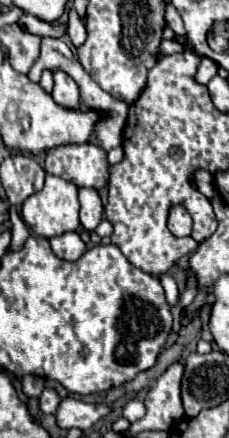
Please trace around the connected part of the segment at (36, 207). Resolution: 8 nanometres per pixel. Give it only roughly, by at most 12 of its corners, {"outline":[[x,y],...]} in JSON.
{"outline":[[46,175],[22,203],[32,233],[50,239],[80,227],[78,187]]}

